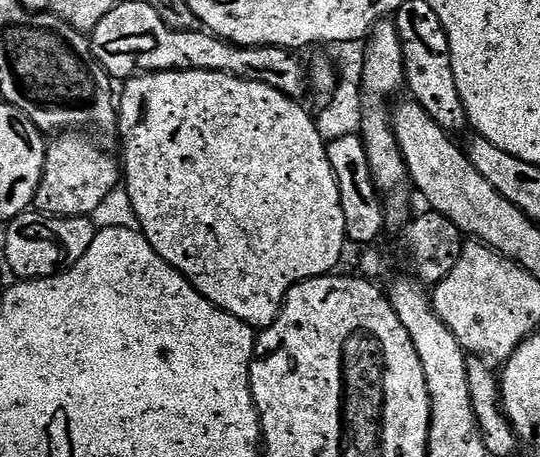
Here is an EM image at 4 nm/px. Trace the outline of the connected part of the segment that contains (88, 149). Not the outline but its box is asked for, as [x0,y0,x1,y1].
[34,132,121,217]

